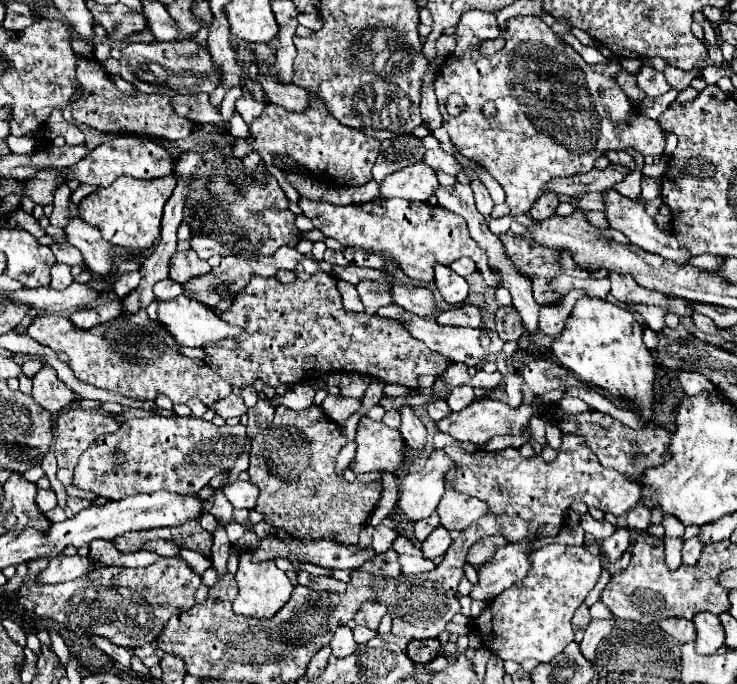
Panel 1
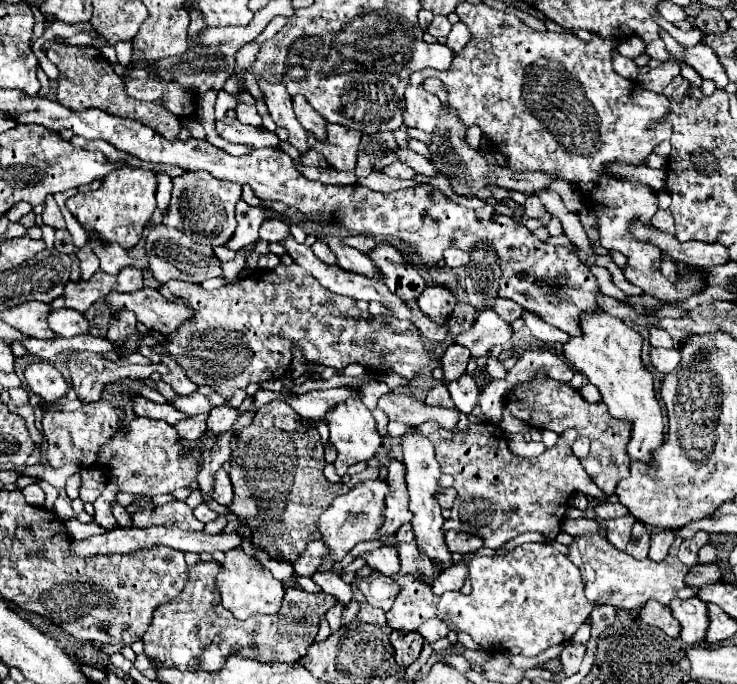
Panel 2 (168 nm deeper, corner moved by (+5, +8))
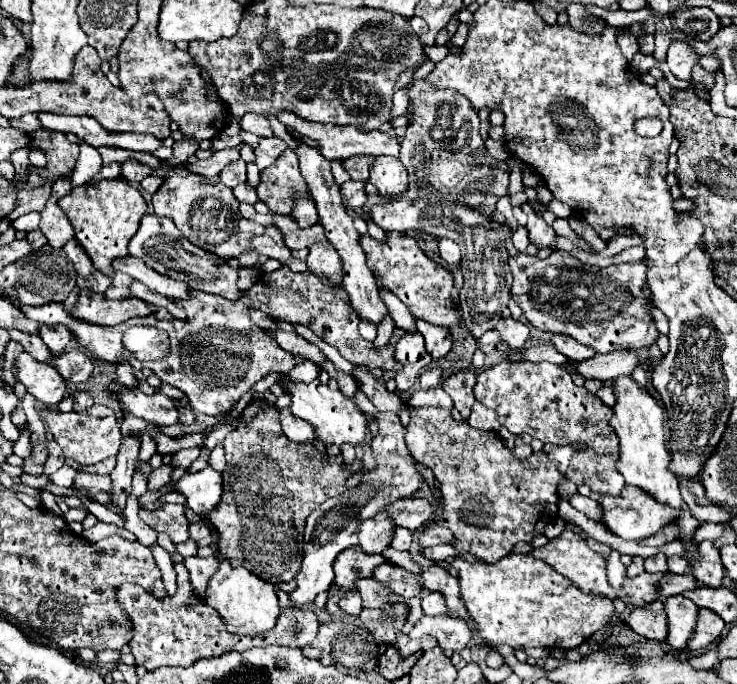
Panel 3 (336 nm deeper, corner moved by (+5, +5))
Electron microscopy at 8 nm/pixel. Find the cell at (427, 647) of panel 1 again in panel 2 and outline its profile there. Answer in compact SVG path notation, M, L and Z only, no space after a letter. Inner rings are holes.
M394 630L390 640L392 640L392 648L394 648L394 660L402 668L406 668L414 660L418 660L420 650L424 646L424 638L418 632L400 632L400 630Z

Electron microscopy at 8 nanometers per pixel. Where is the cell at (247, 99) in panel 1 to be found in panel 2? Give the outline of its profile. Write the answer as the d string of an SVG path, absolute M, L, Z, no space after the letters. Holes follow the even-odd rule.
M238 104L236 106L236 116L240 122L244 124L252 124L252 126L262 126L262 118L256 112L256 106L252 104Z

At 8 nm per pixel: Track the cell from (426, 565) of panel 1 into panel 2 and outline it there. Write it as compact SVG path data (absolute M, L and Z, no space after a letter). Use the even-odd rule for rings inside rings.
M382 546L382 548L376 548L372 552L364 552L360 556L364 558L364 562L372 570L382 572L386 576L394 576L400 568L400 560L398 560L398 554L396 554L394 546Z

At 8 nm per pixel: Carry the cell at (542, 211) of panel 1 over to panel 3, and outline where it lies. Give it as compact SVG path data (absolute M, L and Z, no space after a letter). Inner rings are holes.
M532 207L528 209L528 223L526 223L526 227L530 231L530 241L536 247L554 247L556 245L556 233L554 233L554 229Z

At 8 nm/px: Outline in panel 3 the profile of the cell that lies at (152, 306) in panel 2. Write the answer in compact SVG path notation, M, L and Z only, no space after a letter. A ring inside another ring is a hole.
M82 291L76 307L72 309L74 319L96 325L118 325L130 317L146 317L146 315L152 315L152 309L148 307L148 303L136 297L110 301L104 299L102 293L92 291Z

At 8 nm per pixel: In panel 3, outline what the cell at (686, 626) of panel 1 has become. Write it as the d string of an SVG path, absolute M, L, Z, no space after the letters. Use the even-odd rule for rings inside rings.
M660 599L634 609L628 617L628 625L646 639L664 641L668 637L668 617Z

